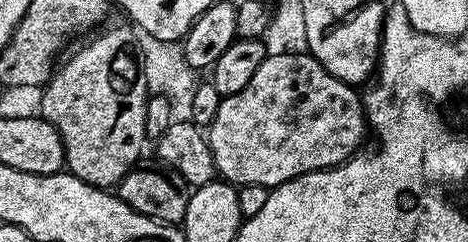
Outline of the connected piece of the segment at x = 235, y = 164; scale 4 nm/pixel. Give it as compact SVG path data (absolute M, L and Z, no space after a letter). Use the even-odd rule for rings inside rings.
M303 53L266 55L251 82L247 82L239 94L224 97L219 114L207 125L209 149L218 173L234 186L258 184L272 190L308 172L339 166L357 155L367 133L365 105L357 92L354 85L332 76L314 56Z

